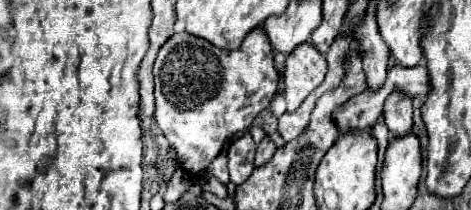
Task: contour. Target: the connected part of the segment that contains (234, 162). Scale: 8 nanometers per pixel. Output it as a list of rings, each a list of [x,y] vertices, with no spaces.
[[[244,133],[240,139],[236,139],[228,149],[228,169],[230,169],[230,181],[234,185],[244,183],[252,169],[254,169],[254,153],[256,145],[252,141],[250,133]]]

